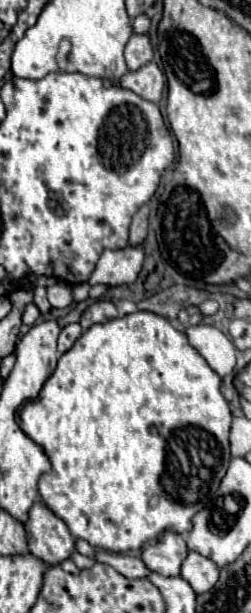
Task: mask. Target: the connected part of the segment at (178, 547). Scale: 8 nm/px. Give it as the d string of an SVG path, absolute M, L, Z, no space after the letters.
M166 531L154 545L148 545L142 551L142 561L150 571L156 571L164 577L174 577L180 575L180 565L184 563L186 555L188 549L182 535Z

